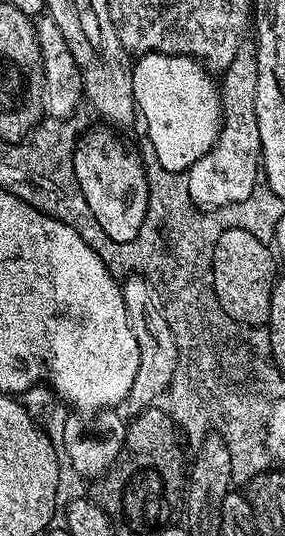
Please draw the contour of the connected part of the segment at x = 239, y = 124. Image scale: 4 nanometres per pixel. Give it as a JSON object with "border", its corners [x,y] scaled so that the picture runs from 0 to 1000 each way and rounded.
{"border":[[[891,99],[828,101],[818,119],[779,132],[775,181],[782,231],[768,239],[768,259],[730,287],[705,291],[705,299],[670,310],[681,323],[663,326],[674,362],[716,384],[775,377],[796,386],[870,373],[916,340],[923,278],[902,231],[902,112]]]}

